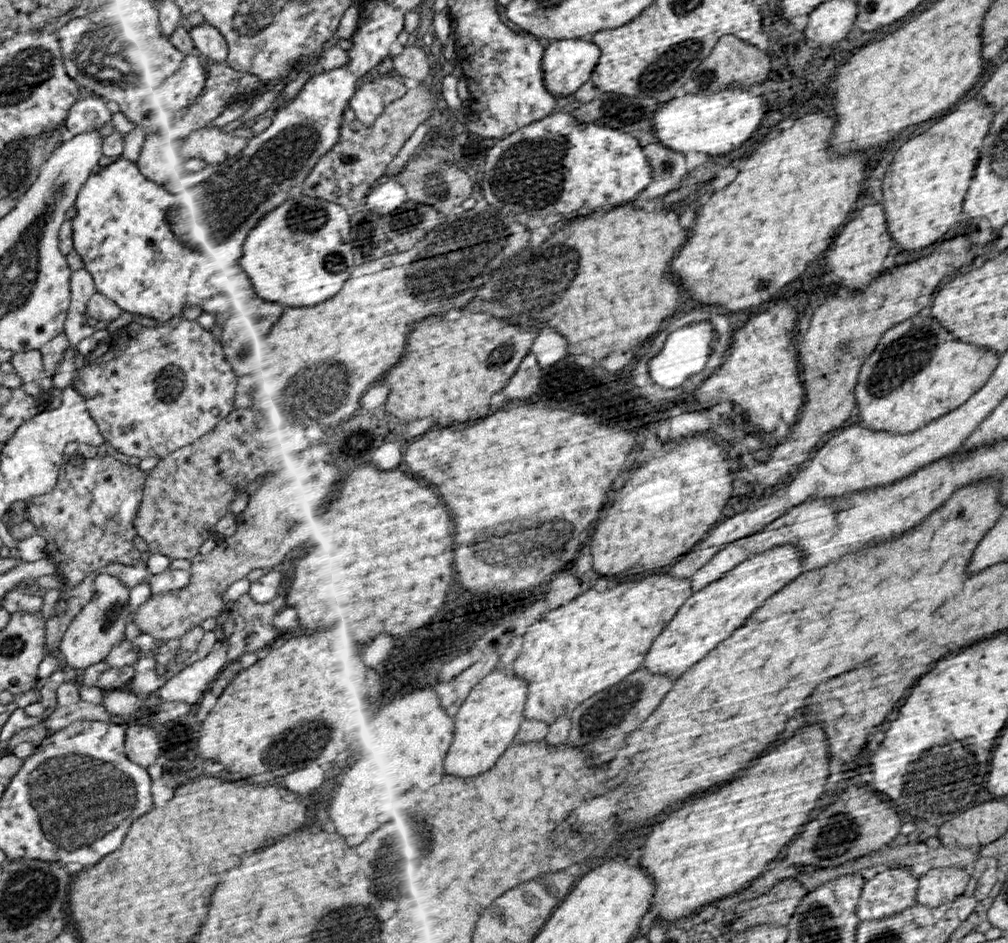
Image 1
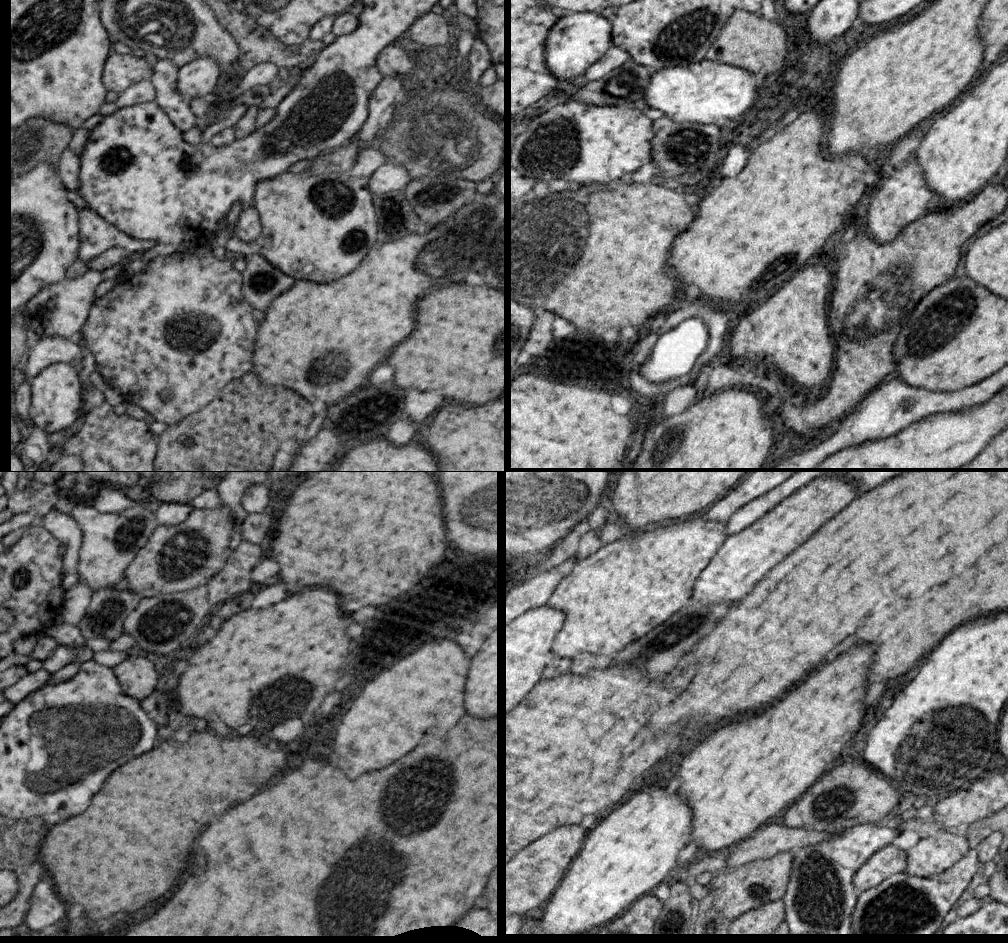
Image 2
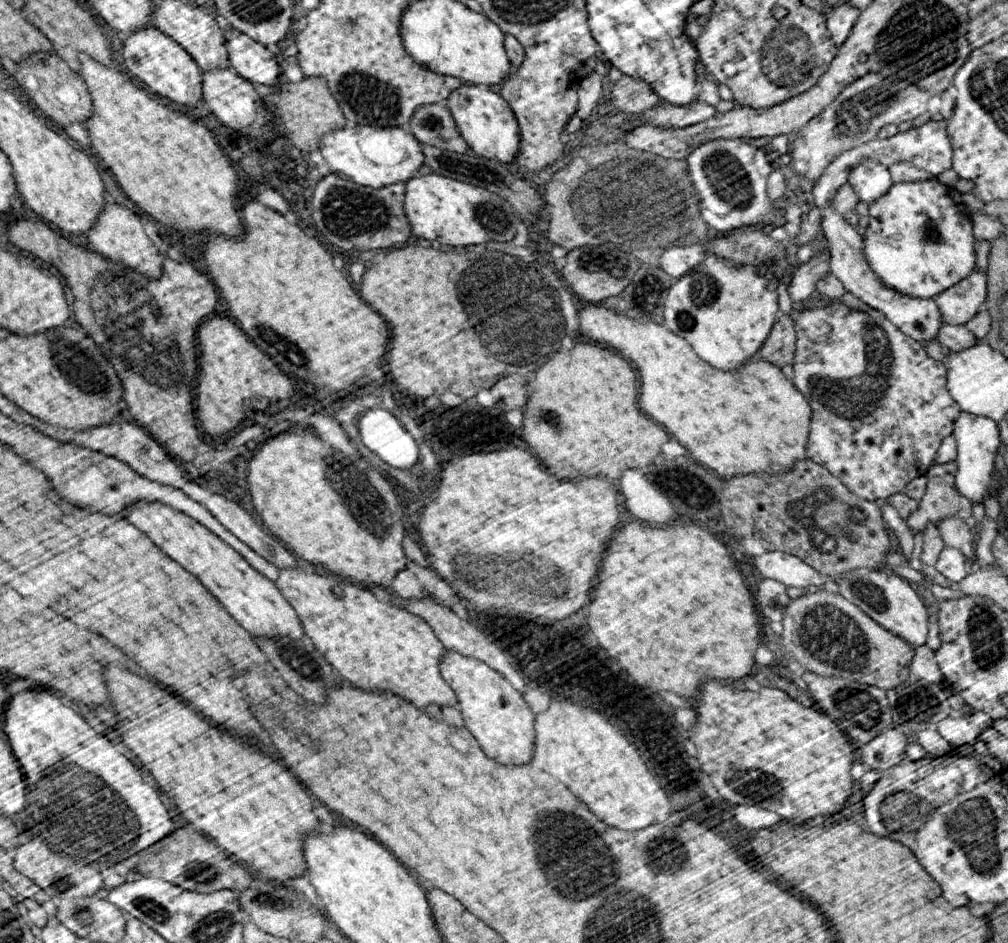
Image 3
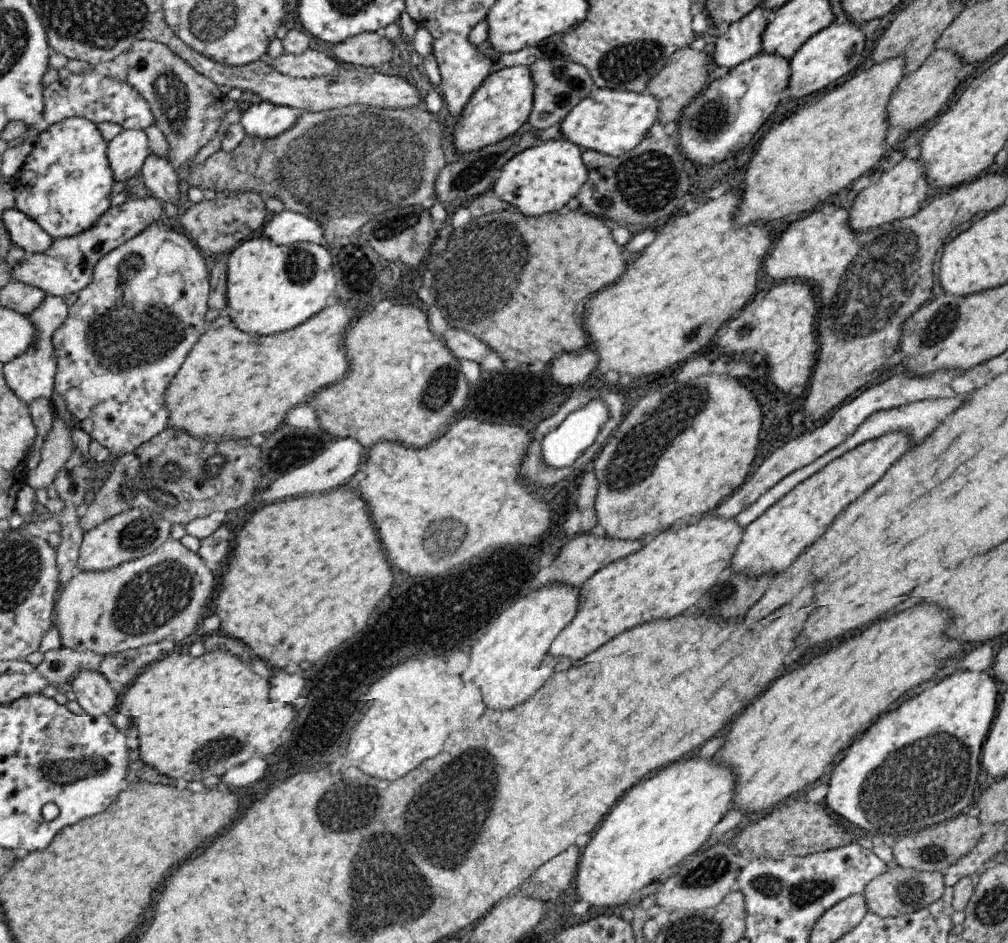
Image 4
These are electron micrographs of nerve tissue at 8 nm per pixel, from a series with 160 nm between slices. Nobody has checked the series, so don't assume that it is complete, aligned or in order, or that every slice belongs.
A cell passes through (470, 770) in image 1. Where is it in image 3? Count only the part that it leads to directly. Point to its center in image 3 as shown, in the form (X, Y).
(500, 721)

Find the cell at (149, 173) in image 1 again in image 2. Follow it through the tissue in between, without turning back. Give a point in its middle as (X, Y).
(165, 75)

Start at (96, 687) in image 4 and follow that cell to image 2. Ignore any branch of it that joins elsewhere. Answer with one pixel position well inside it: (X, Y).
(137, 675)

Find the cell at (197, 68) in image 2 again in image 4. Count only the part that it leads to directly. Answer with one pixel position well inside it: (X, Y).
(127, 151)

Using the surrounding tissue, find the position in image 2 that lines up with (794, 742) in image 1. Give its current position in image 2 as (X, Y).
(801, 709)

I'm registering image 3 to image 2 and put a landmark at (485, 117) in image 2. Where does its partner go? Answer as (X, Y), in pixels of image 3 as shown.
(564, 183)

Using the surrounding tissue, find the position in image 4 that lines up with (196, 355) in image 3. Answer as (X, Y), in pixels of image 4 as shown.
(802, 325)

